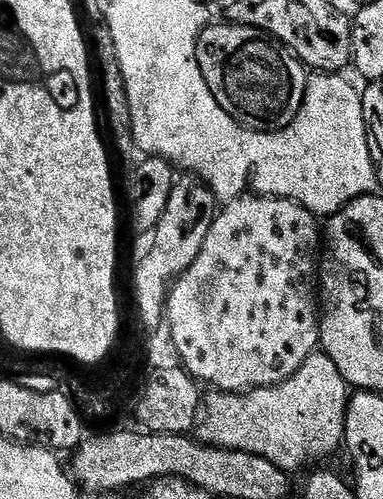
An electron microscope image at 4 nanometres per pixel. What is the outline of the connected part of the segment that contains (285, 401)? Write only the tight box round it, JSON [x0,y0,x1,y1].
[199,350,351,474]

